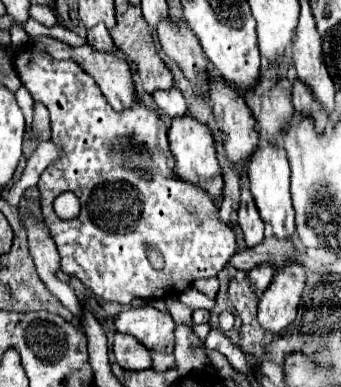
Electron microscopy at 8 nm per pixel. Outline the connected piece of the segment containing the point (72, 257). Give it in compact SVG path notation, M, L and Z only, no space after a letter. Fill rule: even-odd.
M24 46L16 52L16 70L22 84L28 88L34 100L42 102L50 112L52 142L62 146L62 158L48 166L38 182L42 212L50 236L56 242L60 254L60 268L82 280L96 296L130 304L132 298L164 300L176 298L198 278L218 276L224 264L236 252L236 236L228 224L218 220L218 206L200 188L186 184L174 176L174 160L168 150L166 126L160 116L148 110L136 98L136 104L126 112L114 112L102 96L96 82L72 60L56 60L48 54L34 52ZM62 192L74 192L80 198L80 216L74 220L60 220L52 210L52 202ZM148 248L162 254L164 268L156 270L148 260ZM116 266L120 266L120 282L116 282Z

